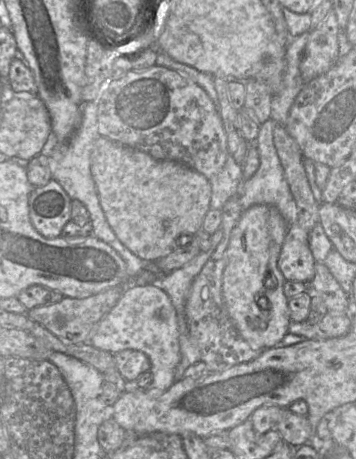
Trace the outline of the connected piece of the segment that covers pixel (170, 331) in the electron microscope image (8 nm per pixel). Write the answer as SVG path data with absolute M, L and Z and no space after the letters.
M151 283L130 286L116 305L98 322L88 342L113 354L125 349L145 353L152 373L152 382L146 389L166 390L175 383L175 369L180 362L179 335L177 312L170 297Z

